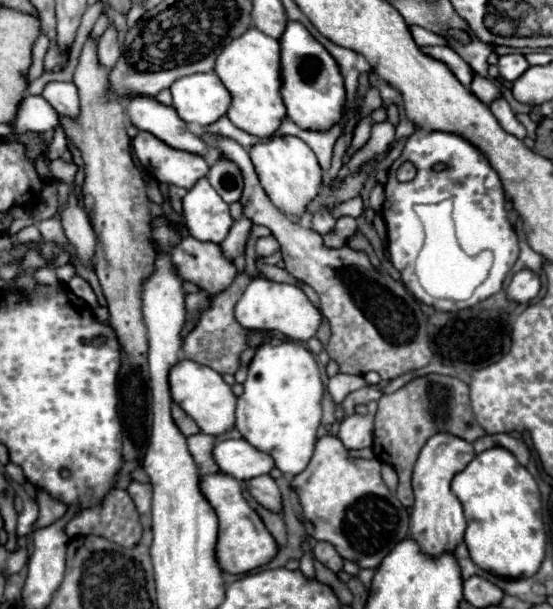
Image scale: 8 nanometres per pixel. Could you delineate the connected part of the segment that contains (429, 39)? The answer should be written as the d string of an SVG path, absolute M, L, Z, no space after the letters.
M412 25L412 27L410 27L410 31L412 31L414 41L416 41L420 47L426 47L426 45L448 45L448 39L444 39L442 35L430 33L428 29L422 29L422 27Z

